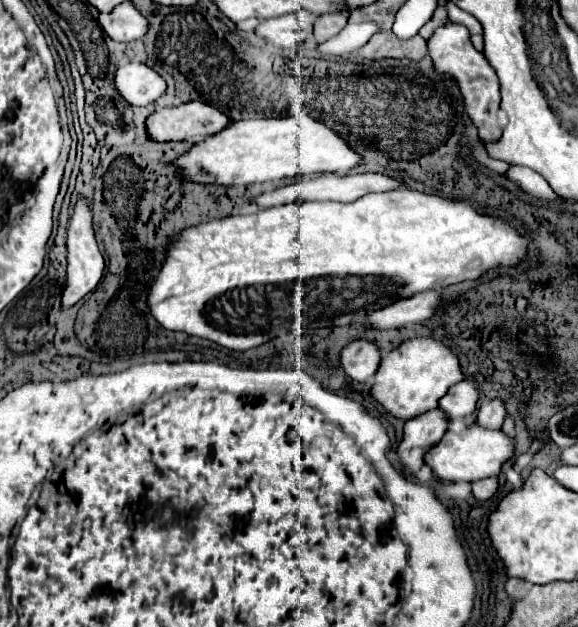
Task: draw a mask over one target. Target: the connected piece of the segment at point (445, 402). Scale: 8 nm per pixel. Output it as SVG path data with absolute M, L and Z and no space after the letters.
M472 378L452 386L446 396L440 400L440 408L450 416L450 420L454 418L464 418L468 414L472 414L476 410L476 402L478 402L478 386Z

